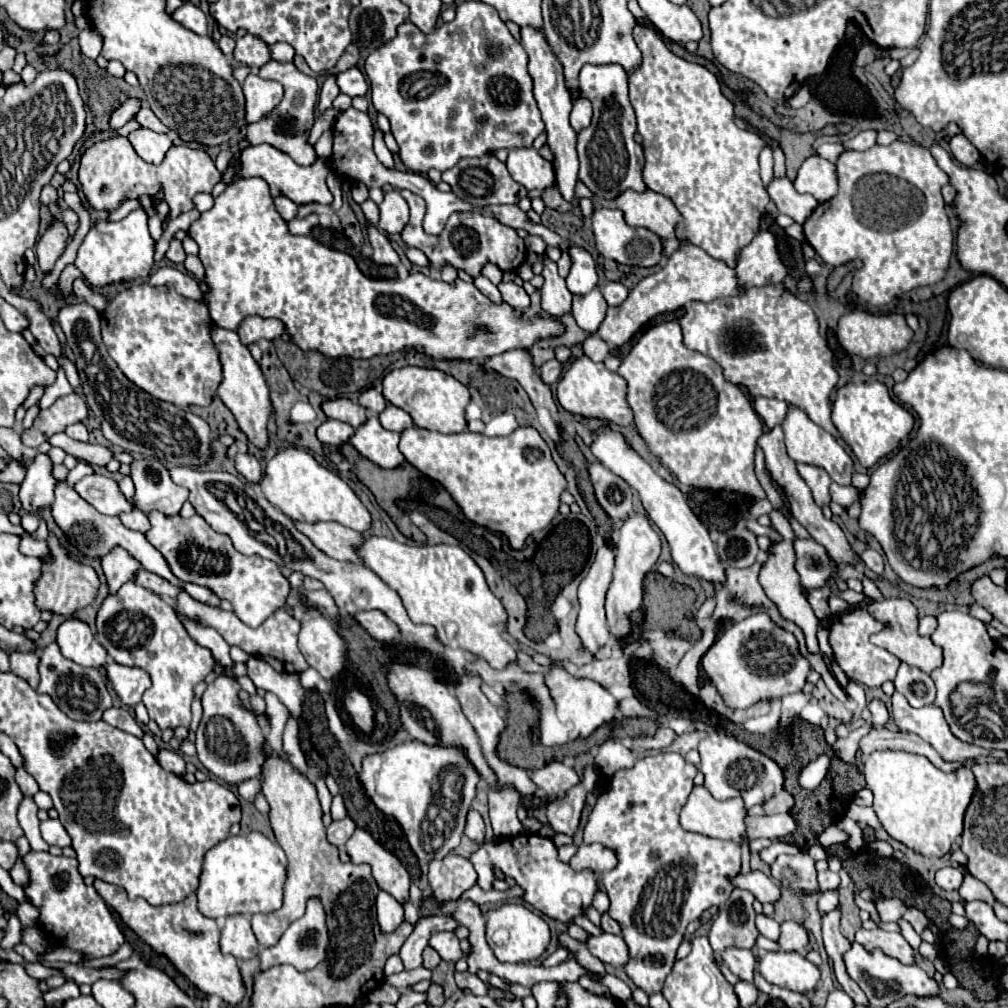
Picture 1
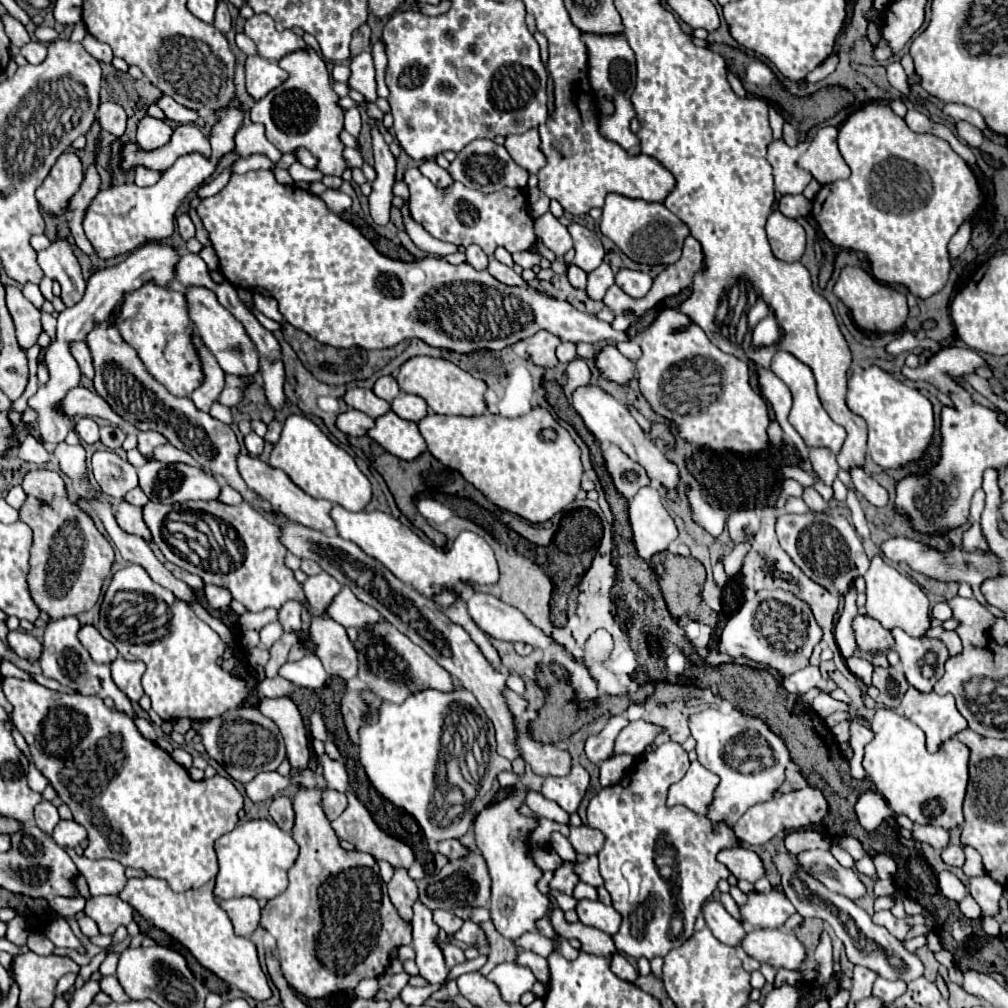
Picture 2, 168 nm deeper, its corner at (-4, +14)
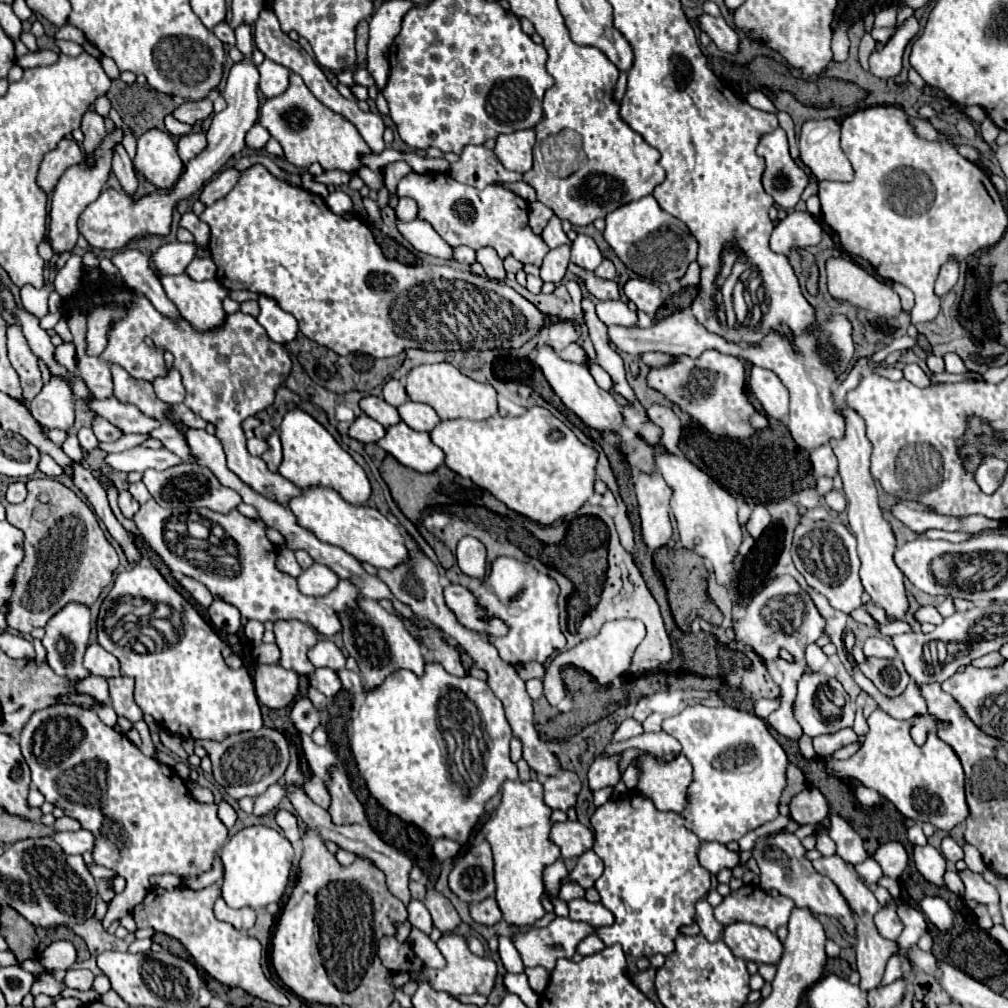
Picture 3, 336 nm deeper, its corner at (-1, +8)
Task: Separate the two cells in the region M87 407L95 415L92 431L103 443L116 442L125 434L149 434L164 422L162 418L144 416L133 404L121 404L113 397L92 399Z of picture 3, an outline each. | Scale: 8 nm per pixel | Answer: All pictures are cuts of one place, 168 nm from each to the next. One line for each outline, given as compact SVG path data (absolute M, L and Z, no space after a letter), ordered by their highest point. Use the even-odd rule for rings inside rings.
M113 397L92 399L87 403L87 407L94 412L94 415L105 418L115 428L121 429L123 435L149 434L164 422L162 418L144 416L133 404L121 404Z
M95 415L94 424L91 427L99 442L116 442L123 436L121 429L115 428L113 424L98 415Z

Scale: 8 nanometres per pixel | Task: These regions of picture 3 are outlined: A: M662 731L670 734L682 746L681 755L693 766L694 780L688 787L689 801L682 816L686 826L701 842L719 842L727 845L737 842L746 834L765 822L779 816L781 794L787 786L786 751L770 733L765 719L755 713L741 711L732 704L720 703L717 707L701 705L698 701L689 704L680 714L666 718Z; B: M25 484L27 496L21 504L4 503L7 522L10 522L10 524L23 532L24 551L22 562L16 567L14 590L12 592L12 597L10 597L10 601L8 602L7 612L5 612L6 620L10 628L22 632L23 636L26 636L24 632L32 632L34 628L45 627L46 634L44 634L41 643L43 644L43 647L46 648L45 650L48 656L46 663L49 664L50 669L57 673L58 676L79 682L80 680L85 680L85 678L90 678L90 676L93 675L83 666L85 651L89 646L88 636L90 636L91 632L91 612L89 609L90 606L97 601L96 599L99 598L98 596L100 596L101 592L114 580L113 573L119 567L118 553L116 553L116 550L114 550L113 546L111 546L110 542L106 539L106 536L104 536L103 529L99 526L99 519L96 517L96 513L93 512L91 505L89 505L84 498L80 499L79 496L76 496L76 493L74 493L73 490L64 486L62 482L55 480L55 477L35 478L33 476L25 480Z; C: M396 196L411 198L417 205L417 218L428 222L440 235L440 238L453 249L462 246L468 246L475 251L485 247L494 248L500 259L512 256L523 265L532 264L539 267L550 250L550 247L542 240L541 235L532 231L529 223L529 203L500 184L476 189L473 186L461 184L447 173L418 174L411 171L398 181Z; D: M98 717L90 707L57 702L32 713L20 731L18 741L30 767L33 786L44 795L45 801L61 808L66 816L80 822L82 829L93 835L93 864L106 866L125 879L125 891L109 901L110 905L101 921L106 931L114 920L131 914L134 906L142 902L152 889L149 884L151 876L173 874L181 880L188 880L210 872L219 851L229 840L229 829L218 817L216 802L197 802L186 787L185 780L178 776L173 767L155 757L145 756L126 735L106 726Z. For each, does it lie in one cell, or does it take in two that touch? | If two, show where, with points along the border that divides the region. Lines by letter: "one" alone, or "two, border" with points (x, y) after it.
A: one
B: two, border (88, 609), (84, 604), (76, 601), (67, 603), (45, 624), (45, 627)
C: one
D: one

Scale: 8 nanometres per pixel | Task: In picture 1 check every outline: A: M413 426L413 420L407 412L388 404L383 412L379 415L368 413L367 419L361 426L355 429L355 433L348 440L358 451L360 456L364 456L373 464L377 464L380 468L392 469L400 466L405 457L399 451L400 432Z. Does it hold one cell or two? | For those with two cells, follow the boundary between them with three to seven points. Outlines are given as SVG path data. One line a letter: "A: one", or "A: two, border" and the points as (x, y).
A: two, border (378, 415), (378, 421), (383, 427), (399, 433)

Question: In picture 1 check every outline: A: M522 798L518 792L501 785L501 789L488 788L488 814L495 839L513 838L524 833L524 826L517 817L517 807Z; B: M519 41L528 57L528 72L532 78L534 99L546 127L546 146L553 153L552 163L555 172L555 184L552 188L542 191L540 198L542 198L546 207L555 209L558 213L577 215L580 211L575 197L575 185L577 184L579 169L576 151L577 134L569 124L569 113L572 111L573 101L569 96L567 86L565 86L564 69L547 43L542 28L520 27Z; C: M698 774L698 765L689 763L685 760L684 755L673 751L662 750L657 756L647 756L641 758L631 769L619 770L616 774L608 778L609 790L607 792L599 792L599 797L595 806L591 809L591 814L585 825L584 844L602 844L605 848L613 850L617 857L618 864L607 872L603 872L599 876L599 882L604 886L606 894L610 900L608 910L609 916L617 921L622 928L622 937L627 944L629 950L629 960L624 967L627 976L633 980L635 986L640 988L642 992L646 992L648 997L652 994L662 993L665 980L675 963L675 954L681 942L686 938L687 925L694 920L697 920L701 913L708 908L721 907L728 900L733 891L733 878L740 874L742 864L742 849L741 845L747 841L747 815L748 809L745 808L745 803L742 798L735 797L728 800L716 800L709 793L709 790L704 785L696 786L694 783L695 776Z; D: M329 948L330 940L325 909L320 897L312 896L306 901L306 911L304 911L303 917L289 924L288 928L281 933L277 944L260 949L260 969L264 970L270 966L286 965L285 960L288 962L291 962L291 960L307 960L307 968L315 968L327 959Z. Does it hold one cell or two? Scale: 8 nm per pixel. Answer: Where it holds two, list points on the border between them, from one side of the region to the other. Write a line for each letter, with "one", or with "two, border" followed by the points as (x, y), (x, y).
A: one
B: two, border (555, 184), (560, 195), (571, 205), (571, 212)
C: two, border (695, 784), (680, 809), (678, 823), (689, 831), (716, 839), (727, 839), (740, 845)
D: one

